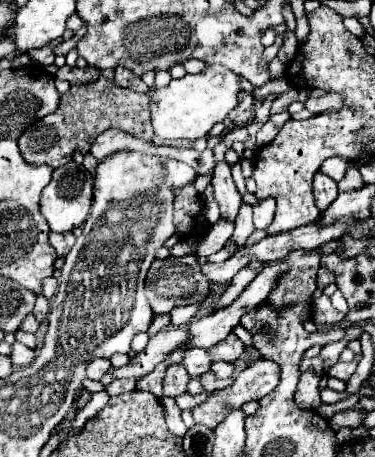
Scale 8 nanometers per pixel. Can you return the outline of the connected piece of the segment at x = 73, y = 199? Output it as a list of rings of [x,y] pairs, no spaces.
[[[70,162],[52,172],[50,184],[42,190],[40,210],[48,220],[52,232],[66,232],[84,224],[84,220],[90,214],[90,202],[92,202],[92,174],[84,166],[76,166],[74,162]]]

